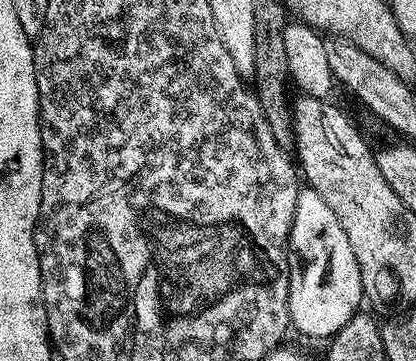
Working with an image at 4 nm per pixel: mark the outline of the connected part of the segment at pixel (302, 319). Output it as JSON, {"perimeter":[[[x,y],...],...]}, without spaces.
{"perimeter":[[[310,188],[300,189],[289,239],[289,259],[293,262],[293,282],[289,284],[287,312],[289,322],[311,338],[330,339],[331,335],[352,318],[364,301],[363,281],[337,216],[329,212],[326,199]]]}

